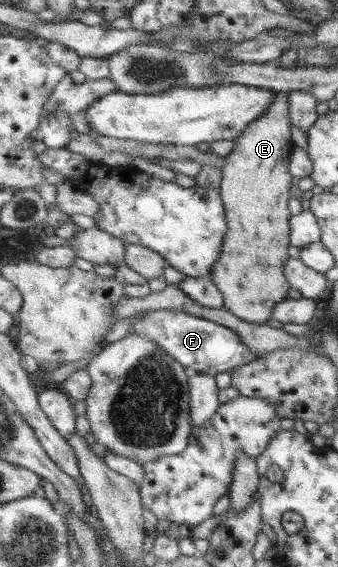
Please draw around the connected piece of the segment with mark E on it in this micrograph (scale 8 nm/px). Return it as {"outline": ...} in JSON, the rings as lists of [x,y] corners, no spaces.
{"outline":[[[277,92],[269,110],[249,124],[245,133],[237,139],[237,149],[225,158],[227,166],[224,169],[222,195],[229,219],[229,234],[225,238],[225,246],[221,259],[215,265],[211,278],[225,292],[226,309],[249,323],[266,325],[274,318],[274,310],[278,303],[289,299],[293,289],[291,281],[285,273],[285,264],[289,262],[289,247],[292,245],[292,218],[289,211],[291,189],[297,177],[291,169],[291,153],[295,149],[293,141],[293,124],[291,115],[291,94]]]}

